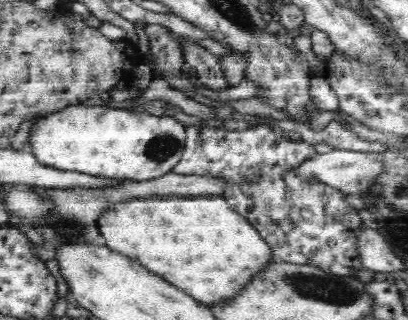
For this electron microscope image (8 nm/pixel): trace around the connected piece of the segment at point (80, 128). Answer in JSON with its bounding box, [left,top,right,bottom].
[31,104,188,181]

